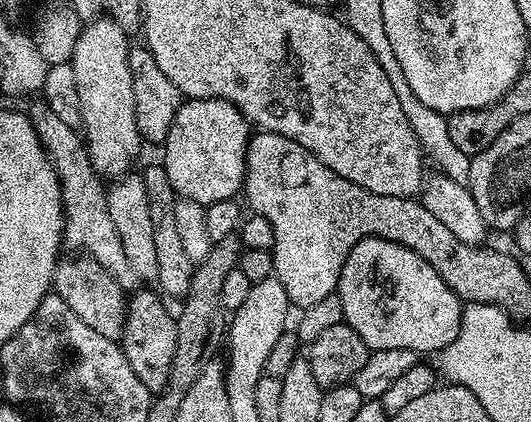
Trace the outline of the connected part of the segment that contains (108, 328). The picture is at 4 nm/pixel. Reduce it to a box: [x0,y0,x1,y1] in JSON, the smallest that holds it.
[52,254,126,340]

